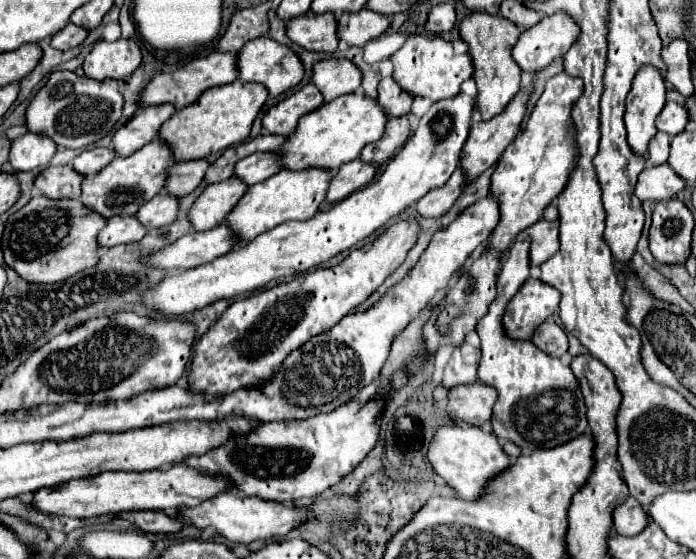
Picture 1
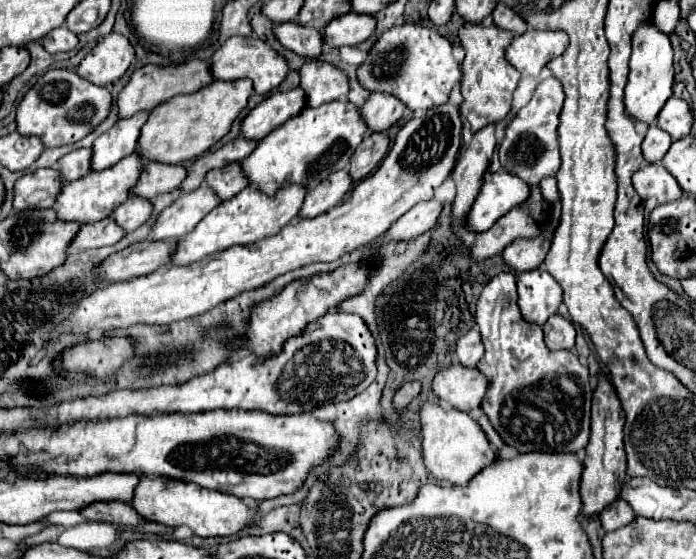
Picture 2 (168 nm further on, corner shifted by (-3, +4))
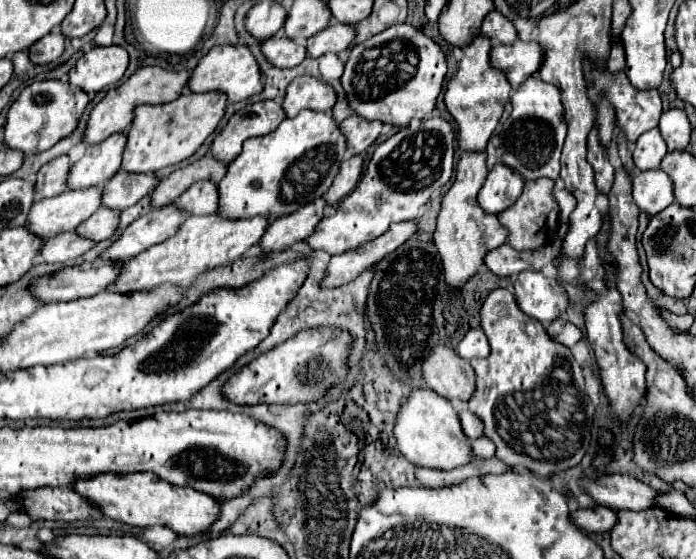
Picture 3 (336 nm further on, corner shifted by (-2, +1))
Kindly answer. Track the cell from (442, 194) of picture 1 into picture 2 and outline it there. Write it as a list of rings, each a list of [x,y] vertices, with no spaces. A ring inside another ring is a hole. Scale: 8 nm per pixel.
[[[426,200],[426,202],[418,202],[414,208],[410,208],[410,212],[406,212],[400,220],[396,220],[390,230],[382,236],[382,240],[410,240],[416,238],[424,232],[428,232],[438,216],[442,212],[442,202],[434,200]]]

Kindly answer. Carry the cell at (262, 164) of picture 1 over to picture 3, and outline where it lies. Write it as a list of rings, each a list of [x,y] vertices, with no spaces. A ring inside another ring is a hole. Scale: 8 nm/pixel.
[[[197,181],[185,193],[181,193],[173,205],[187,215],[211,215],[217,209],[217,185],[209,181]]]

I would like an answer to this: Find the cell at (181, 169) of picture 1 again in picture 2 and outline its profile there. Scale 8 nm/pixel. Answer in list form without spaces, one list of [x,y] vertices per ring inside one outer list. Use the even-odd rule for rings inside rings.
[[[148,162],[142,172],[142,178],[134,186],[132,194],[152,200],[160,194],[166,194],[166,192],[180,188],[180,184],[184,182],[186,176],[188,176],[188,170],[182,164],[172,166],[172,164]]]

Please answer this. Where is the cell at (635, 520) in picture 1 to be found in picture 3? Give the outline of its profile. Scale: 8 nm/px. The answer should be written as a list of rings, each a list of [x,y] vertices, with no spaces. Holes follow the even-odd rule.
[[[591,507],[591,509],[577,509],[571,513],[571,521],[587,531],[587,533],[605,533],[611,531],[617,523],[617,513],[609,507]]]

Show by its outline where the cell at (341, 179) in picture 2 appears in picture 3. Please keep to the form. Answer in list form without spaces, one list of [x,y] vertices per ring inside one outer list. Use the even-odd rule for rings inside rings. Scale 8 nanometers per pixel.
[[[317,199],[305,205],[301,211],[283,215],[281,219],[269,223],[263,233],[263,239],[257,243],[263,255],[285,251],[293,243],[307,239],[315,231],[317,223],[323,219],[323,209],[325,209],[325,201]]]

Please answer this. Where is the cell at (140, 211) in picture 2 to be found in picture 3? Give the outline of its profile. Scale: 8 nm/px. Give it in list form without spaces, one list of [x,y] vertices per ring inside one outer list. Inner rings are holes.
[[[99,207],[87,221],[83,221],[75,233],[89,241],[103,241],[109,239],[119,225],[119,211],[109,211],[107,207]]]

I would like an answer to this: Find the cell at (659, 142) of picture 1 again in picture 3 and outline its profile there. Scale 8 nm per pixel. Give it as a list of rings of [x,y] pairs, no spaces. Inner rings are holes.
[[[651,129],[637,139],[635,149],[633,149],[633,161],[641,171],[657,169],[665,153],[667,153],[667,145],[661,139],[659,129]]]

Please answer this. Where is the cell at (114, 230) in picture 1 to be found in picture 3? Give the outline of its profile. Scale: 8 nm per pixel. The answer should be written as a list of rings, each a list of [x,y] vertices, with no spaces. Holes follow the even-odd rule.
[[[61,233],[53,239],[47,239],[39,251],[45,263],[65,263],[69,259],[77,259],[85,251],[89,251],[93,243],[85,243],[85,239],[77,239],[73,233]]]

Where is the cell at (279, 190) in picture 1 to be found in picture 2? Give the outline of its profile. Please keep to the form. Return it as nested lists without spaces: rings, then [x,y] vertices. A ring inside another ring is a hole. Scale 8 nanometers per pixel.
[[[286,184],[278,188],[274,196],[268,196],[258,188],[244,188],[232,200],[222,202],[206,218],[202,218],[202,222],[194,228],[194,232],[180,238],[178,252],[172,256],[172,264],[192,264],[208,254],[226,250],[230,246],[254,244],[266,236],[272,236],[274,232],[278,232],[278,228],[298,218],[306,194],[308,190],[302,184]]]

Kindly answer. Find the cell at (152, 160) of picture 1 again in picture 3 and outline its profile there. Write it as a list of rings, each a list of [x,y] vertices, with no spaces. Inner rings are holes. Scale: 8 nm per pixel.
[[[89,187],[85,191],[63,191],[49,199],[35,199],[29,209],[27,229],[43,239],[63,231],[73,231],[101,205],[101,191]]]

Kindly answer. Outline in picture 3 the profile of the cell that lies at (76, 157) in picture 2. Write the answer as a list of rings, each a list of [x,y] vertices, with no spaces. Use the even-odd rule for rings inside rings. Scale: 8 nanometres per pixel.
[[[61,155],[49,163],[45,163],[37,171],[37,181],[35,181],[35,193],[37,197],[55,197],[57,193],[65,191],[65,175],[69,173],[69,157]]]

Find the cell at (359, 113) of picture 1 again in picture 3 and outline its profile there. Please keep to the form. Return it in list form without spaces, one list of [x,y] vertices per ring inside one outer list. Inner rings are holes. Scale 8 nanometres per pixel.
[[[301,111],[295,119],[283,119],[277,131],[247,139],[239,157],[229,163],[227,175],[217,183],[217,215],[223,219],[263,215],[271,221],[289,215],[321,197],[331,187],[339,171],[339,161],[345,155],[345,137],[331,113]]]

